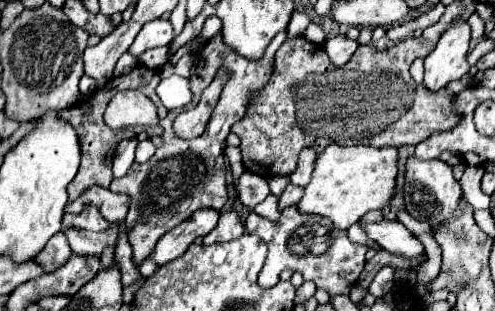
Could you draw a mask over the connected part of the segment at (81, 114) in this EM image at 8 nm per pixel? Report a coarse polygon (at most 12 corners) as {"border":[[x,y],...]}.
{"border":[[137,67],[59,113],[79,137],[81,160],[69,199],[113,181],[111,129],[103,121],[117,91],[135,89],[167,115],[157,71]]}

